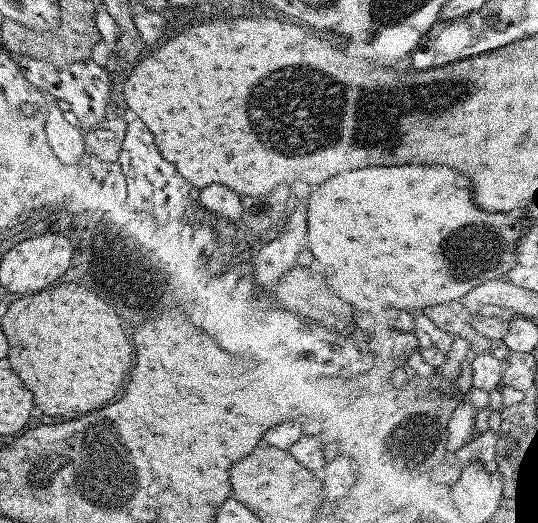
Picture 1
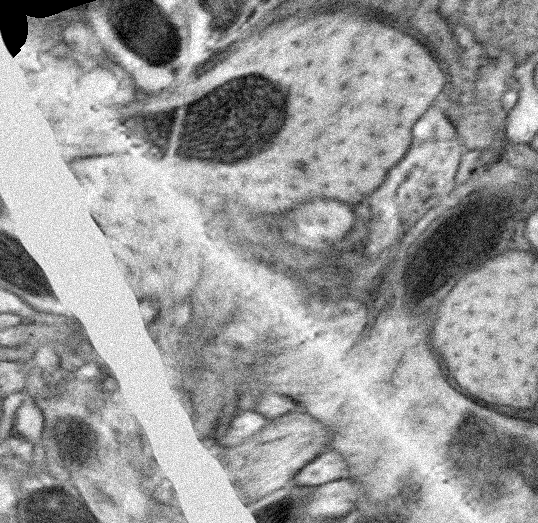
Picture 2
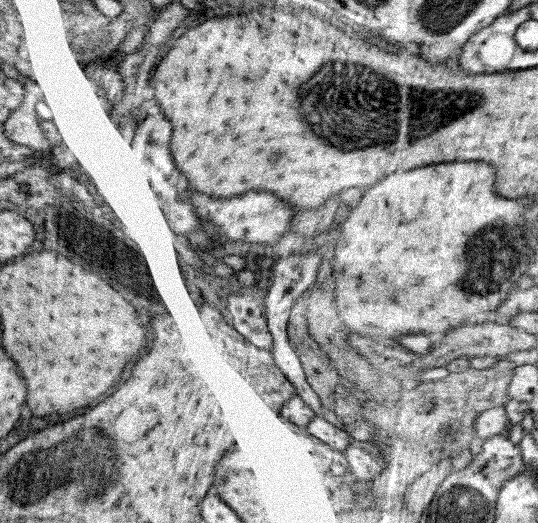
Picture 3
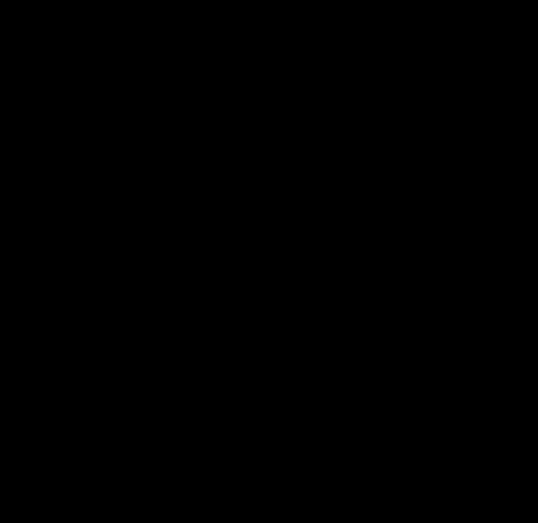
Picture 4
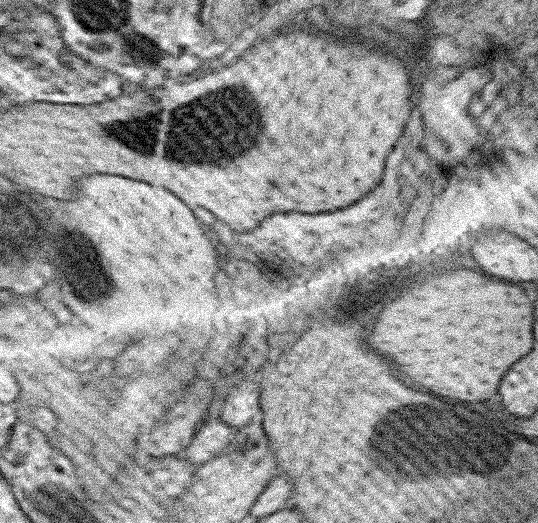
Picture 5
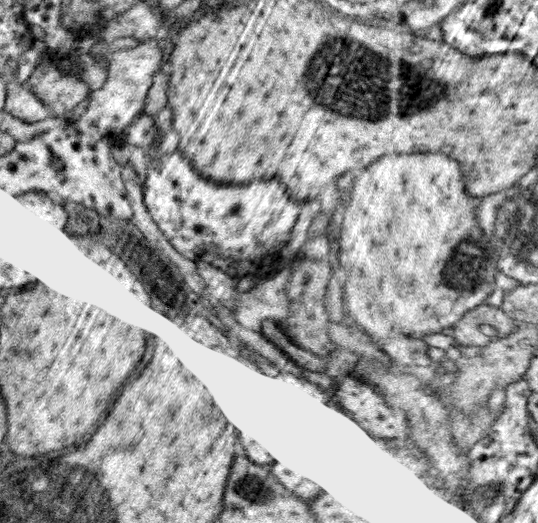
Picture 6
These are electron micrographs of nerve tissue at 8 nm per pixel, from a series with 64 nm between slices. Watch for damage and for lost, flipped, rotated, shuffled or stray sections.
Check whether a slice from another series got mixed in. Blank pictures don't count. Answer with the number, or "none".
none

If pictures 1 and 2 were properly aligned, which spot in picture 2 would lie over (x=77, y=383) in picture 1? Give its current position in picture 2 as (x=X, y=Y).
(x=495, y=370)

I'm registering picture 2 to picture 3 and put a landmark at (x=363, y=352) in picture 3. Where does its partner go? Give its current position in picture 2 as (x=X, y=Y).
(x=182, y=328)

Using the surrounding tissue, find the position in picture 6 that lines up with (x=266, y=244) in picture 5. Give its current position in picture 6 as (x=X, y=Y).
(x=282, y=220)

